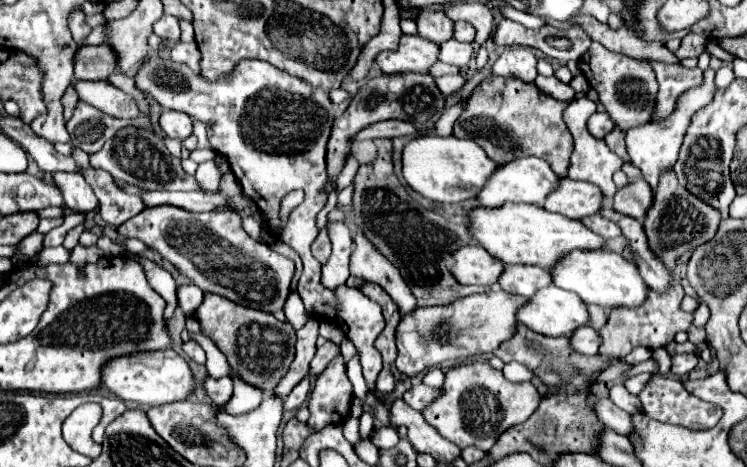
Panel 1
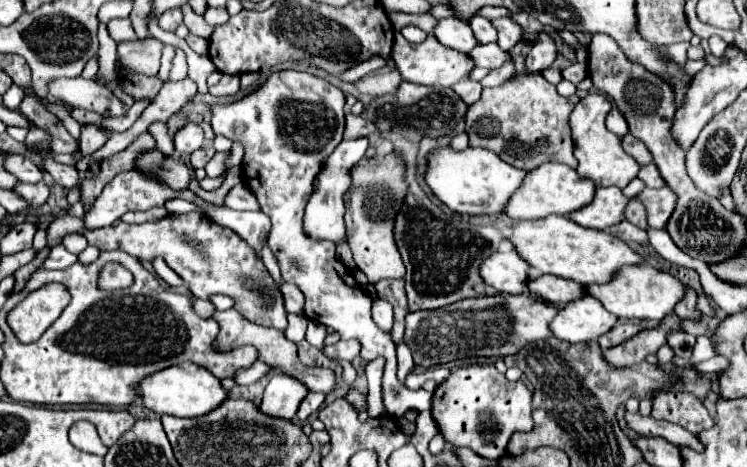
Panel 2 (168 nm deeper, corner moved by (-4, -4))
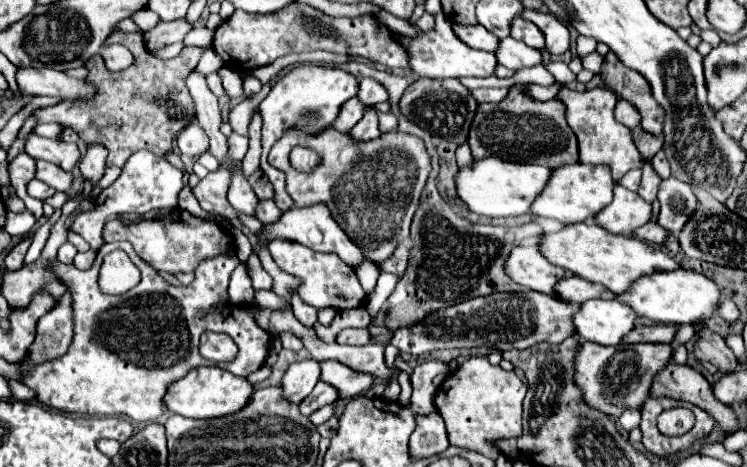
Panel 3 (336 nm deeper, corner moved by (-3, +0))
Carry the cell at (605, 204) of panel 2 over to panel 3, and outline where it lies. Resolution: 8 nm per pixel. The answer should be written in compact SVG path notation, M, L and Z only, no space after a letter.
M617 184L613 202L597 214L597 222L613 234L633 234L637 228L651 220L651 210L653 206L637 196L637 192Z

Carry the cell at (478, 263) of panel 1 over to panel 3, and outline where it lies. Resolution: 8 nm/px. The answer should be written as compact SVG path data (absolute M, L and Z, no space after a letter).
M537 246L515 248L507 258L507 272L517 284L543 294L551 294L559 278L573 276L573 272L567 272L543 258Z

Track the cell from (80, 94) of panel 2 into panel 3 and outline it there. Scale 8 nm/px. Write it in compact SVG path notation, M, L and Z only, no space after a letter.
M17 68L17 86L27 96L63 96L67 100L91 98L95 88L53 68Z

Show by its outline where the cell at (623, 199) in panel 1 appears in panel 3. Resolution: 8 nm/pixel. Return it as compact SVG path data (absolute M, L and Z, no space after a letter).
M673 176L661 182L659 202L661 202L659 224L675 236L683 230L687 218L691 218L691 212L699 208L699 200L695 200L693 188L685 182L679 182Z

